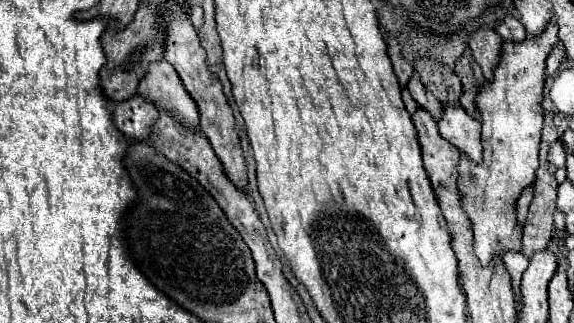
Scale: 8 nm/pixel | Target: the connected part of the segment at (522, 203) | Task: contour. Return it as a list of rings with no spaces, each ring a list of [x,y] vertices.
[[[531,183],[531,185],[527,185],[527,187],[521,191],[521,195],[519,195],[519,199],[517,199],[517,225],[519,225],[519,227],[523,227],[523,223],[525,223],[527,209],[529,209],[529,203],[531,203],[531,199],[533,199],[533,191],[535,191],[535,185]]]

